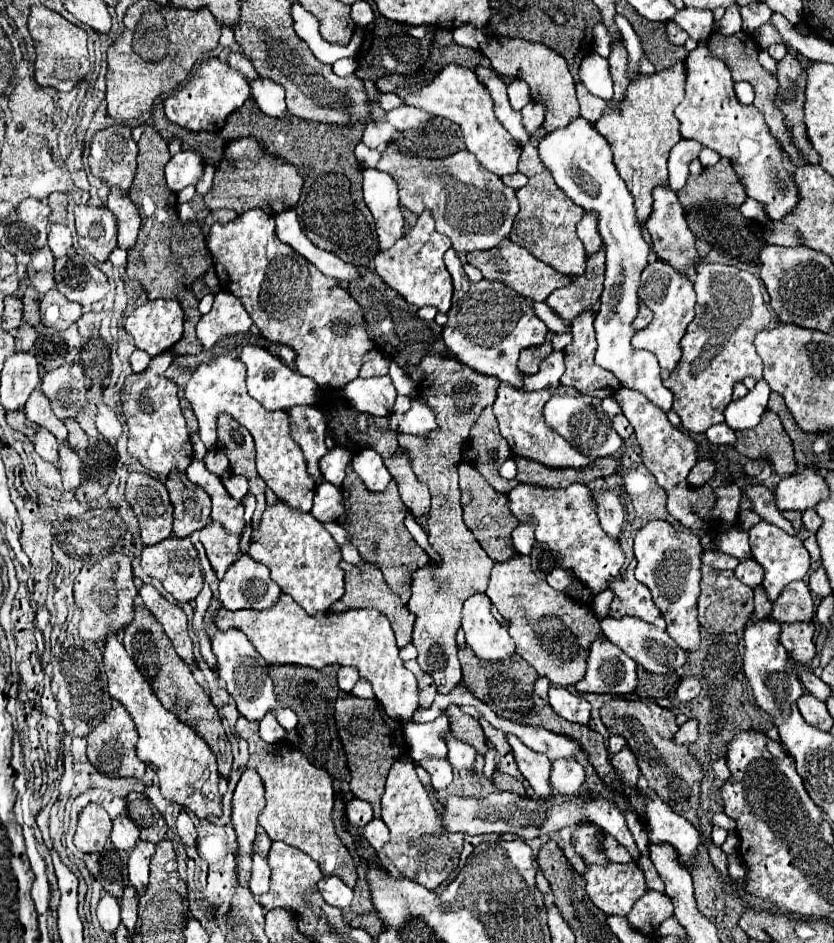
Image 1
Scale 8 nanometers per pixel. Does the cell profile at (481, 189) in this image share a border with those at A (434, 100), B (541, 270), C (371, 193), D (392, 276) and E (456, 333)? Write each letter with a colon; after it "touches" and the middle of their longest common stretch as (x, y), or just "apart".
A: touches (481, 163)
B: touches (485, 249)
C: touches (395, 183)
D: touches (435, 228)
E: touches (456, 251)

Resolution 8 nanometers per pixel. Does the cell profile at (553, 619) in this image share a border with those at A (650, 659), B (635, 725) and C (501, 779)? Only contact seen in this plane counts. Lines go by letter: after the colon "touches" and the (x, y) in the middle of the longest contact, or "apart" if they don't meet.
A: touches (602, 629)
B: apart
C: apart

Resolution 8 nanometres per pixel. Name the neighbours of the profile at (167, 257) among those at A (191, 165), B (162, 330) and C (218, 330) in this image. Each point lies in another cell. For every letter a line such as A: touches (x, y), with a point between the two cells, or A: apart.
A: touches (165, 178)
B: touches (183, 311)
C: touches (196, 335)

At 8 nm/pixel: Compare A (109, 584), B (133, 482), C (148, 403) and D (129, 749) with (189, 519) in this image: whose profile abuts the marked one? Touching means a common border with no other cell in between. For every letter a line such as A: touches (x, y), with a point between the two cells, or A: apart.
A: apart
B: touches (171, 505)
C: touches (173, 470)
D: apart

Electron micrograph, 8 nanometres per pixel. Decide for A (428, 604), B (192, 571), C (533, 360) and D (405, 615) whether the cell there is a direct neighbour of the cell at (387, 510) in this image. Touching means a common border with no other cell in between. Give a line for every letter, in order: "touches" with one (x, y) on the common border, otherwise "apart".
A: touches (411, 580)
B: apart
C: apart
D: touches (385, 579)

